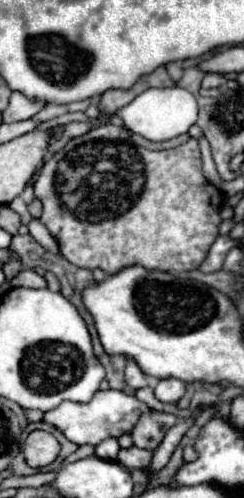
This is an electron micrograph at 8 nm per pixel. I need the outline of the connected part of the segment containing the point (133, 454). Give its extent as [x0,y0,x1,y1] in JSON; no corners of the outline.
[117,447,153,469]

